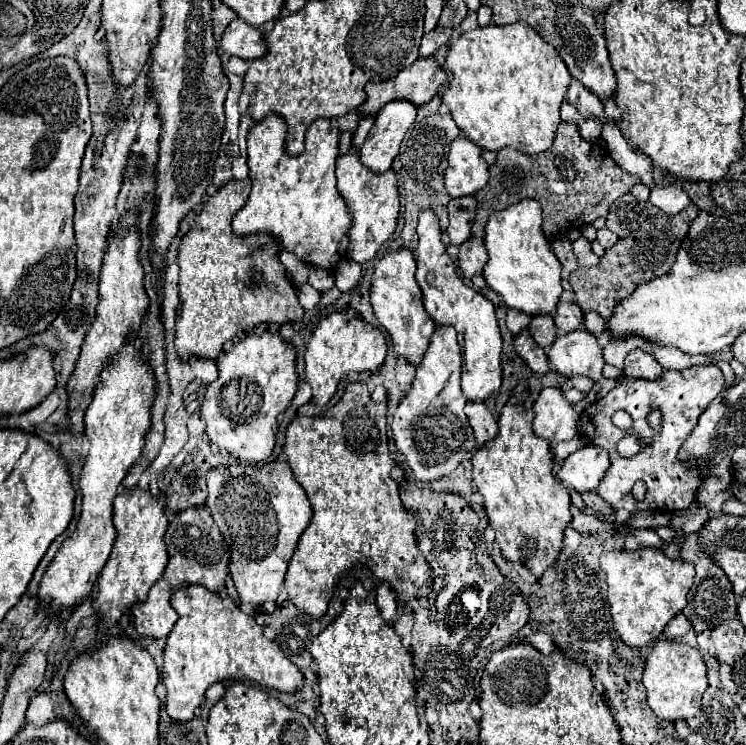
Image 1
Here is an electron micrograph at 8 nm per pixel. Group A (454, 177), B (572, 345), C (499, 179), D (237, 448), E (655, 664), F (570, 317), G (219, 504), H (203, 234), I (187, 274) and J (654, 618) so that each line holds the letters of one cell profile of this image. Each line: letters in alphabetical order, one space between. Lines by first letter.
A
B
C
D
E
F
G
H I
J

